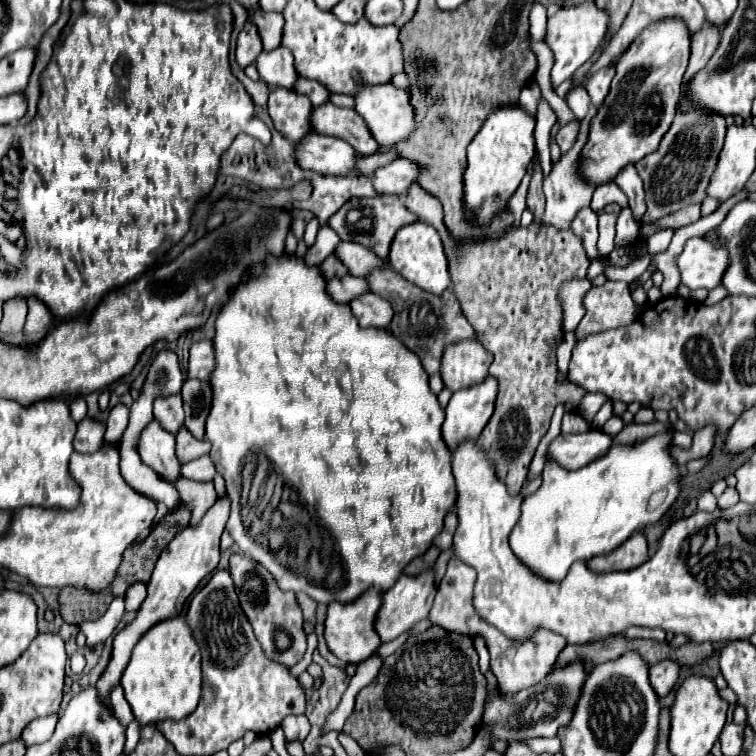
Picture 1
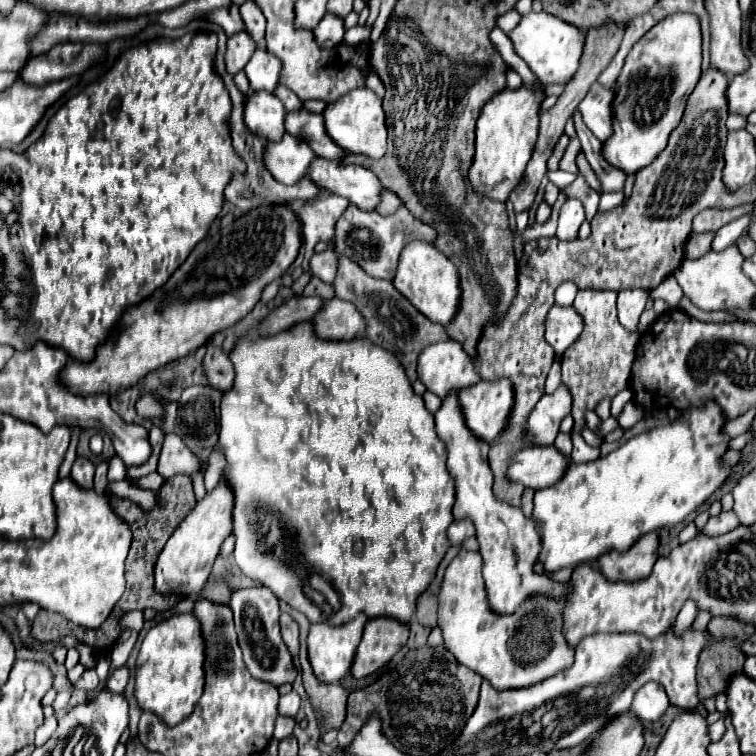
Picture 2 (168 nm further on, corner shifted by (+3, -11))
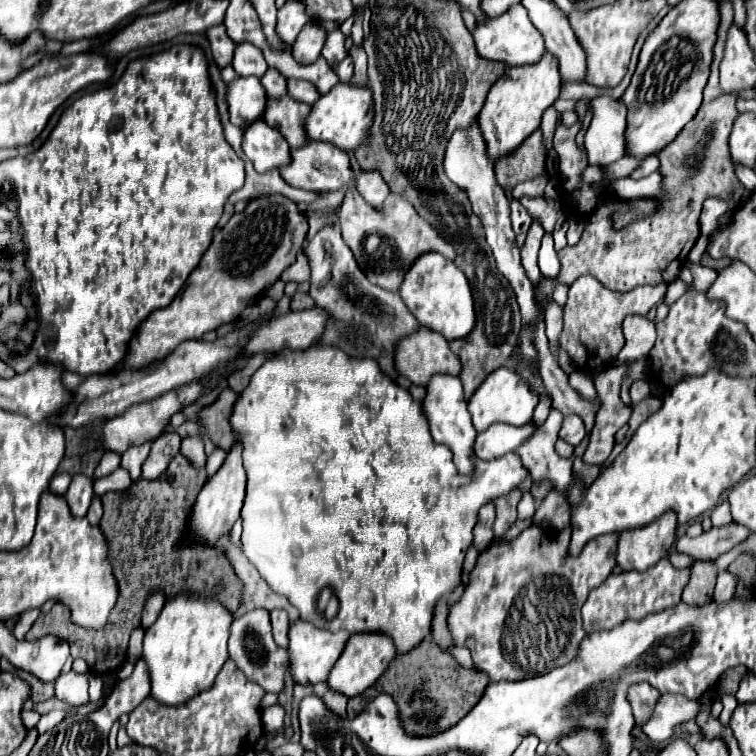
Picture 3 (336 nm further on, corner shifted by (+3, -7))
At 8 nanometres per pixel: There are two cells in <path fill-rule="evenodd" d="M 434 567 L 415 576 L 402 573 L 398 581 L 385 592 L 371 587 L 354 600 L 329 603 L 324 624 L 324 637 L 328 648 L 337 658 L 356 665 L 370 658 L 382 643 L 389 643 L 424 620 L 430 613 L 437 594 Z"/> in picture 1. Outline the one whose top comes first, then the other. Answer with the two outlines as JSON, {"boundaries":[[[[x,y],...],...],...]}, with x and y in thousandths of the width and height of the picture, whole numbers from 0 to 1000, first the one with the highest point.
{"boundaries":[[[[574,750],[556,757],[549,762],[532,758],[526,769],[505,786],[505,800],[497,815],[497,833],[505,851],[515,851],[526,841],[548,829],[556,820],[561,820],[569,811],[578,786],[577,757]]],[[[491,776],[468,794],[455,798],[440,795],[435,798],[429,825],[429,843],[434,857],[446,870],[463,880],[471,880],[489,870],[505,852],[497,833],[497,815],[505,800],[505,786],[501,778]]]]}

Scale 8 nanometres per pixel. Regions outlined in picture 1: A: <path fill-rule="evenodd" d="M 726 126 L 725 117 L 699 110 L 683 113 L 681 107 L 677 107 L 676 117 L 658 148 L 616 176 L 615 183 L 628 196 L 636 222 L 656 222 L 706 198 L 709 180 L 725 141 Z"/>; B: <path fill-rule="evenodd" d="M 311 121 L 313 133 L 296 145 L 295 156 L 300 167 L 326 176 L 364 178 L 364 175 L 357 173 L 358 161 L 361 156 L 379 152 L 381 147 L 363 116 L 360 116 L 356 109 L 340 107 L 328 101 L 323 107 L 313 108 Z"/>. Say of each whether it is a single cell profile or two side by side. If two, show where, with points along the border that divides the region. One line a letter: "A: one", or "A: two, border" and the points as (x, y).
A: two, border (635, 165), (635, 170), (642, 181), (646, 205), (645, 212), (640, 220), (641, 222)
B: two, border (313, 132), (316, 131), (323, 135), (332, 135), (344, 139), (361, 155)

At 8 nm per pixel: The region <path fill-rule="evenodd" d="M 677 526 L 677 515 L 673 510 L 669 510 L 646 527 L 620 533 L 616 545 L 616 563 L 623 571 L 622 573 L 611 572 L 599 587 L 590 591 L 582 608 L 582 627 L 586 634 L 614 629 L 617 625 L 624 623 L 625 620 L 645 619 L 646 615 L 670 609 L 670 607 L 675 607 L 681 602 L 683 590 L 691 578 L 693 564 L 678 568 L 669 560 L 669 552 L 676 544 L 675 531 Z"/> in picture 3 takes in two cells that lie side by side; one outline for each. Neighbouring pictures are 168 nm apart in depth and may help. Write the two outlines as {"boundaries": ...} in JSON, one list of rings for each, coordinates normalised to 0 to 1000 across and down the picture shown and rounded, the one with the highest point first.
{"boundaries":[[[[885,675],[854,697],[824,702],[815,721],[815,745],[824,755],[853,755],[885,735],[893,724],[897,685]]],[[[885,735],[878,737],[860,753],[853,755],[823,755],[806,759],[806,763],[780,782],[770,804],[770,829],[775,839],[788,835],[812,832],[827,820],[849,820],[901,796],[903,780],[909,776],[917,746],[897,751],[888,745]]]]}

